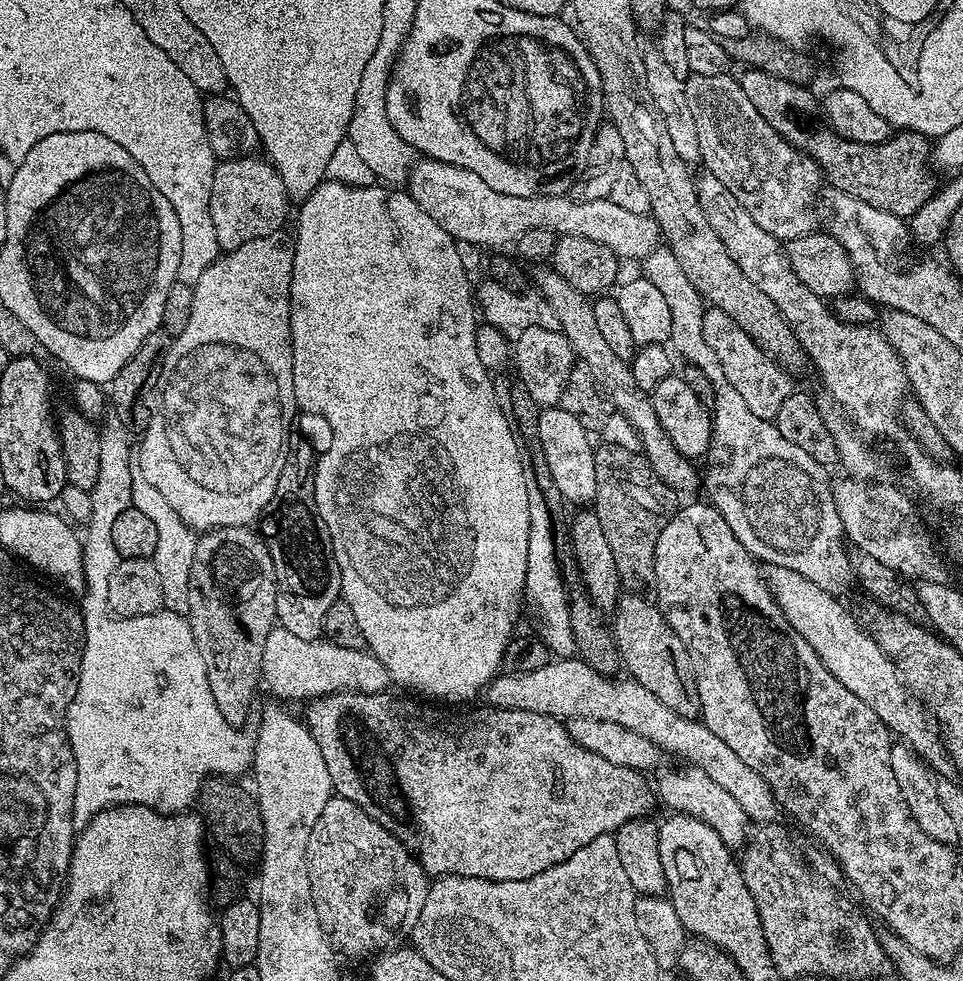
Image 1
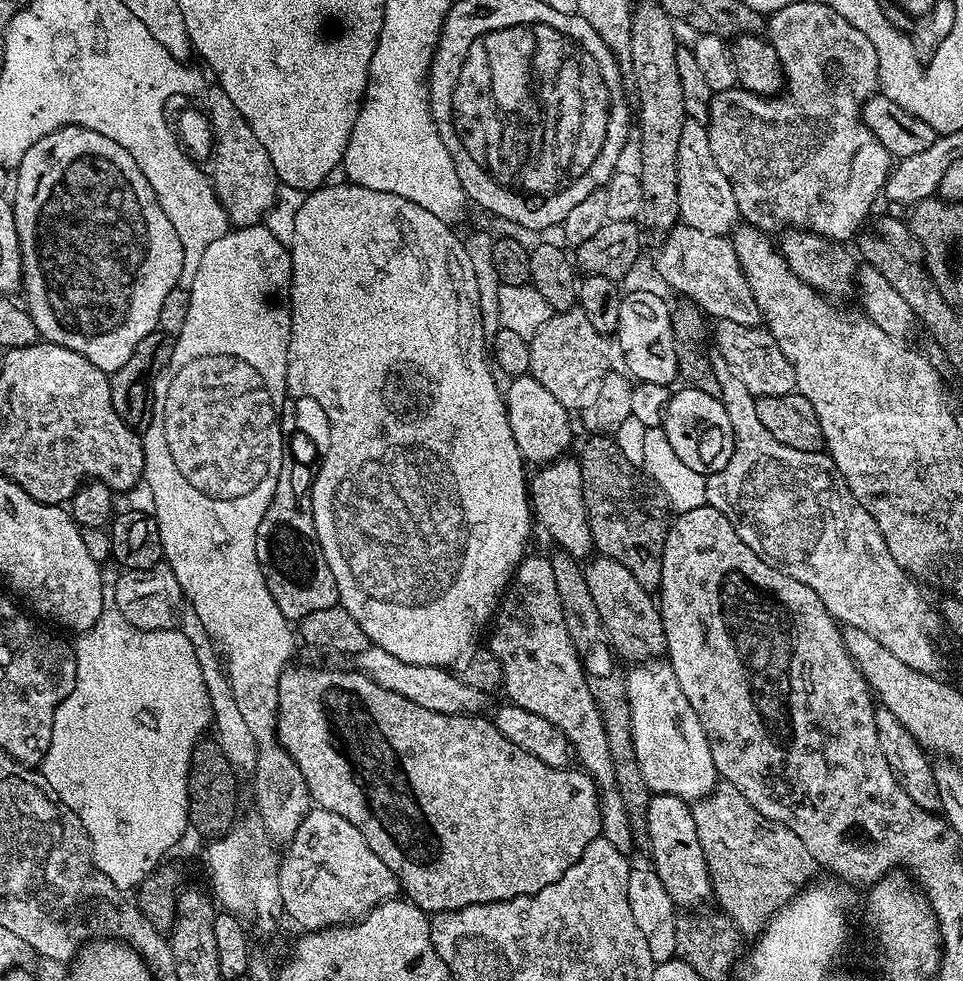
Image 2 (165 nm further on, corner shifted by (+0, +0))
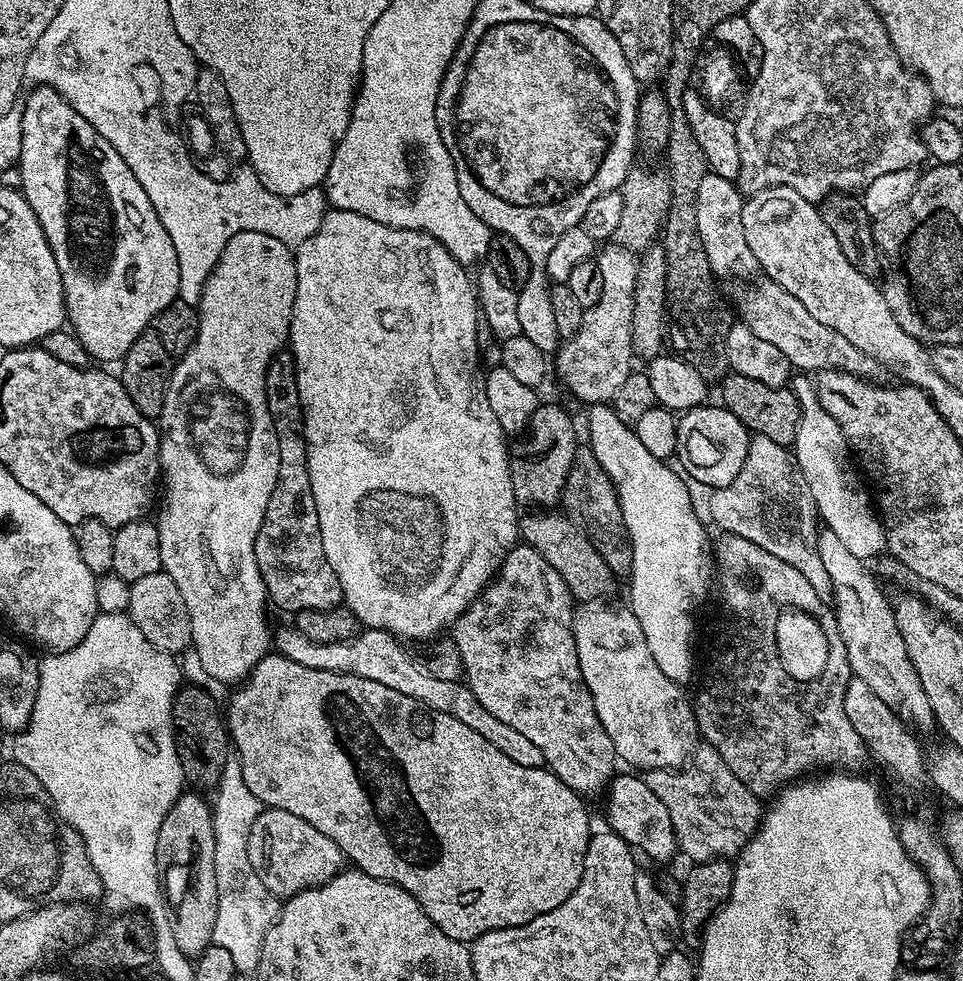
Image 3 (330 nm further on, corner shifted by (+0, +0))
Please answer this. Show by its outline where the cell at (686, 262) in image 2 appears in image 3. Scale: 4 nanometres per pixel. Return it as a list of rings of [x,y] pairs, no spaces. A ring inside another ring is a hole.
[[[767,278],[759,279],[760,282],[739,292],[736,300],[736,309],[739,319],[754,330],[758,338],[773,343],[785,354],[791,362],[793,369],[800,372],[817,372],[826,369],[838,369],[840,371],[854,373],[863,379],[873,379],[882,372],[876,360],[870,358],[862,350],[851,345],[842,334],[831,330],[814,318],[814,314],[790,294],[782,286],[778,286]]]

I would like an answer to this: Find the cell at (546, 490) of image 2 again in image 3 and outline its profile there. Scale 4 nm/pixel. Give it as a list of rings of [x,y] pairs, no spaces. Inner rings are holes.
[[[537,403],[526,431],[517,440],[520,441],[513,443],[508,453],[510,482],[514,486],[517,505],[532,504],[528,506],[536,510],[548,510],[559,505],[564,495],[566,474],[570,474],[578,447],[576,428],[567,410],[560,404]]]

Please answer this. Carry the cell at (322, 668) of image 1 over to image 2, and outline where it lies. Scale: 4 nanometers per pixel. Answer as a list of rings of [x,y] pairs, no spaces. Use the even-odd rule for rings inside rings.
[[[369,646],[354,658],[354,664],[365,676],[378,682],[385,690],[394,690],[394,694],[402,694],[402,698],[410,698],[410,702],[423,706],[426,710],[434,710],[438,714],[480,714],[485,711],[490,700],[489,693],[474,690],[474,686],[466,686],[466,682],[458,679],[447,667],[418,666],[410,662],[402,662],[402,658],[394,658],[387,650]]]

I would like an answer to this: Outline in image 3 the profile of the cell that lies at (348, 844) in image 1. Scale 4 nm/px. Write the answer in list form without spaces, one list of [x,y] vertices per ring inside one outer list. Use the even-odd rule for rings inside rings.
[[[265,807],[254,818],[248,835],[250,866],[258,874],[262,886],[277,898],[297,896],[302,890],[316,888],[334,878],[345,867],[346,858],[342,850],[326,834],[314,830],[310,822],[298,818],[281,808]]]

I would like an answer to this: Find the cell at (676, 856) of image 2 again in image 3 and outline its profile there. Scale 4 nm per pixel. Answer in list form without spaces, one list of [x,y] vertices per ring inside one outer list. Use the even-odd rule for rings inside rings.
[[[613,775],[612,783],[606,789],[608,796],[607,827],[628,843],[628,847],[637,853],[645,852],[652,860],[668,860],[677,855],[678,845],[674,834],[674,822],[670,822],[670,813],[666,805],[646,786],[639,776]]]

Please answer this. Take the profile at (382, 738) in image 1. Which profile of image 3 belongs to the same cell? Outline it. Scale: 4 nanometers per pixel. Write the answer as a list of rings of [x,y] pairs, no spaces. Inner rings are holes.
[[[269,654],[254,665],[252,673],[244,677],[240,687],[235,689],[237,692],[228,700],[226,727],[234,749],[235,763],[242,774],[242,782],[246,782],[246,790],[250,790],[250,794],[254,794],[261,805],[281,808],[310,822],[314,830],[326,834],[330,842],[337,844],[344,857],[351,863],[353,860],[356,863],[353,865],[359,871],[406,890],[406,894],[415,898],[430,922],[434,922],[442,934],[455,940],[471,942],[490,930],[522,926],[554,910],[554,906],[562,906],[562,902],[566,902],[566,898],[578,890],[594,827],[588,821],[588,808],[584,805],[587,803],[580,793],[570,790],[570,786],[566,786],[566,782],[559,780],[547,767],[518,766],[518,762],[506,758],[498,746],[486,742],[478,730],[470,730],[470,726],[458,722],[458,718],[450,718],[450,714],[442,714],[442,710],[430,710],[430,706],[414,698],[406,698],[406,694],[398,694],[398,690],[382,686],[382,682],[370,682],[370,678],[355,676],[352,672],[310,670],[310,666],[290,662],[290,658],[285,656]]]

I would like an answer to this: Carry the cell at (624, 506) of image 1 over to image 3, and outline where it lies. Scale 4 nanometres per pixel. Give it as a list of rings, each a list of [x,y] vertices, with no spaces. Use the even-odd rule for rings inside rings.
[[[587,446],[577,447],[574,454],[574,462],[570,466],[570,474],[566,474],[566,486],[562,497],[562,512],[569,520],[574,522],[590,538],[594,550],[602,554],[602,562],[610,566],[613,576],[617,578],[627,578],[632,574],[632,544],[628,541],[628,531],[622,522],[622,510],[618,506],[618,498],[610,478],[602,466],[598,466],[598,458],[594,458],[592,449]]]

